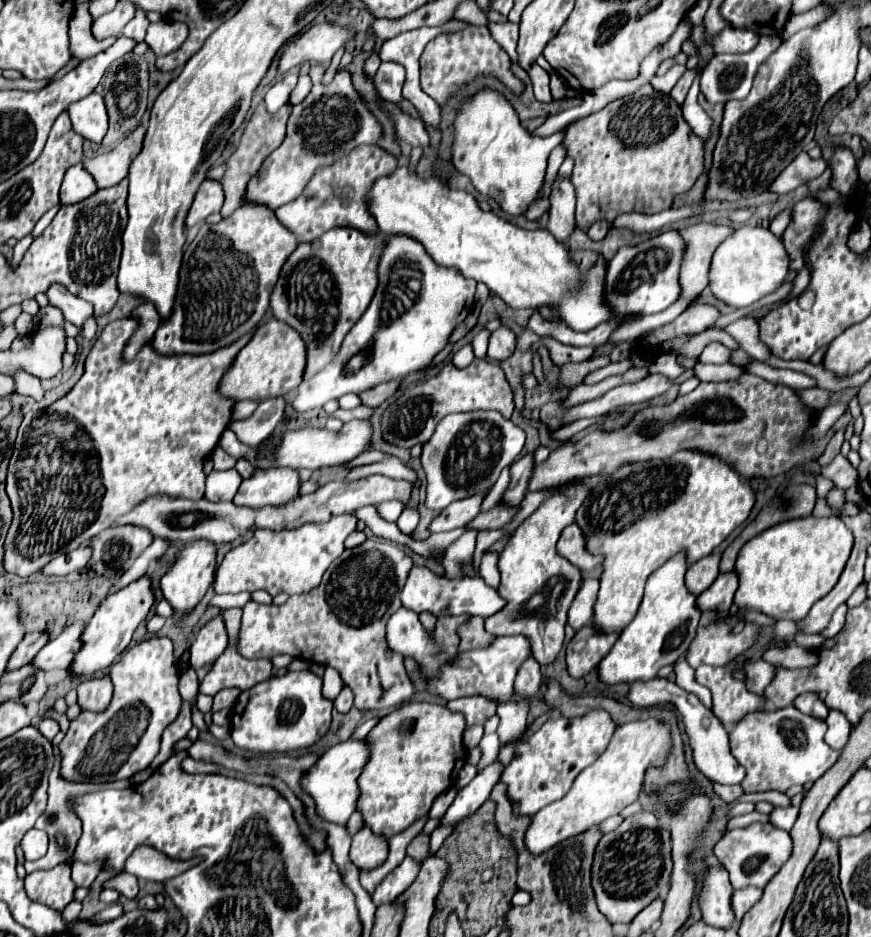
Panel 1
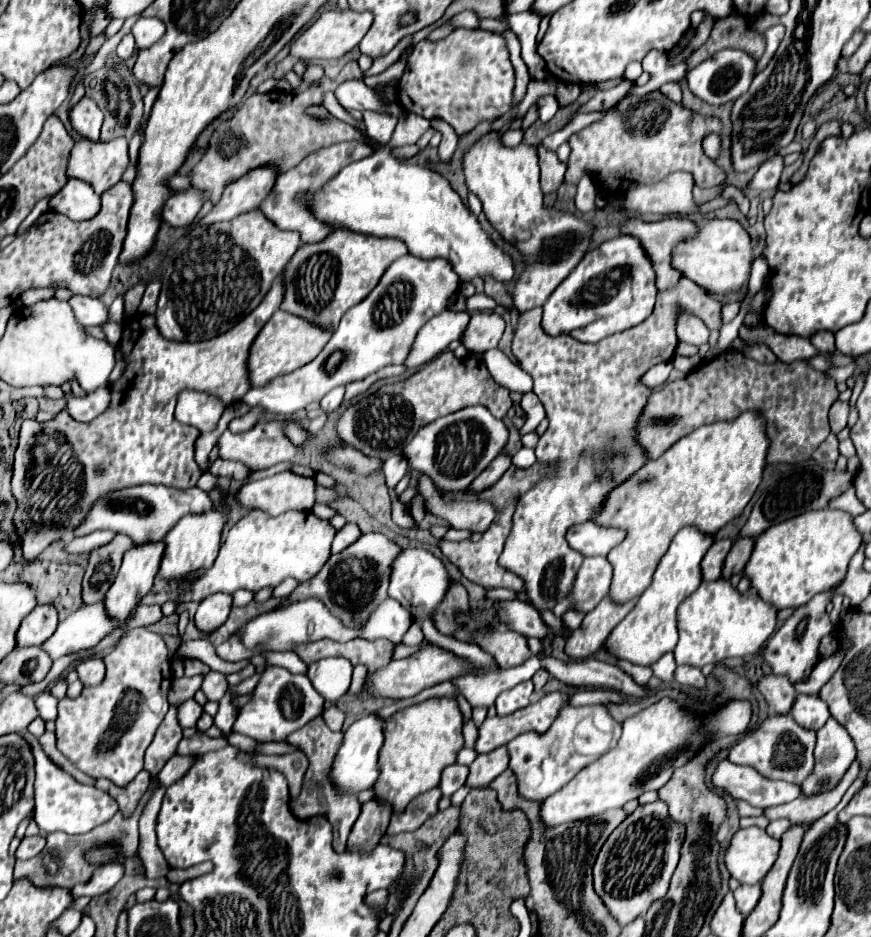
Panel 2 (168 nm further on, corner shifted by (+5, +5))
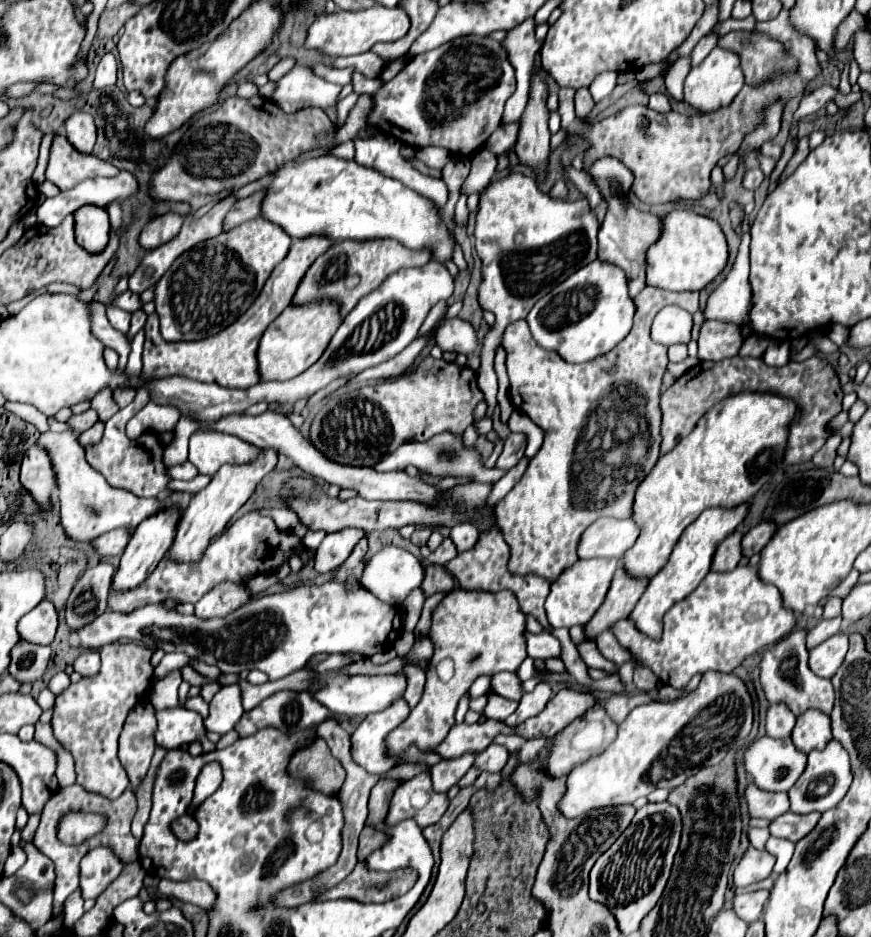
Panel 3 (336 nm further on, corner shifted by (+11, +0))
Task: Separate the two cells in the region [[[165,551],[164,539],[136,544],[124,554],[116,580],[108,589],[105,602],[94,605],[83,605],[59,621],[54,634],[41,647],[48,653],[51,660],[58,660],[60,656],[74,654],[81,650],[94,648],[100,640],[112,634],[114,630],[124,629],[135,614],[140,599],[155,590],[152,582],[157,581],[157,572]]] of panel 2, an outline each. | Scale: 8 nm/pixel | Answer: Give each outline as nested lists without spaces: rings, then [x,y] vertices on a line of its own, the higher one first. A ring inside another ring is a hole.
[[[164,539],[158,541],[144,542],[136,544],[124,554],[116,580],[108,589],[105,596],[105,604],[109,616],[115,619],[125,619],[138,607],[140,599],[155,590],[152,582],[157,581],[157,572],[165,551]]]
[[[105,604],[83,605],[59,621],[54,634],[41,647],[51,660],[94,648],[100,640],[114,630],[124,629],[135,611],[125,619],[115,619],[108,615]]]

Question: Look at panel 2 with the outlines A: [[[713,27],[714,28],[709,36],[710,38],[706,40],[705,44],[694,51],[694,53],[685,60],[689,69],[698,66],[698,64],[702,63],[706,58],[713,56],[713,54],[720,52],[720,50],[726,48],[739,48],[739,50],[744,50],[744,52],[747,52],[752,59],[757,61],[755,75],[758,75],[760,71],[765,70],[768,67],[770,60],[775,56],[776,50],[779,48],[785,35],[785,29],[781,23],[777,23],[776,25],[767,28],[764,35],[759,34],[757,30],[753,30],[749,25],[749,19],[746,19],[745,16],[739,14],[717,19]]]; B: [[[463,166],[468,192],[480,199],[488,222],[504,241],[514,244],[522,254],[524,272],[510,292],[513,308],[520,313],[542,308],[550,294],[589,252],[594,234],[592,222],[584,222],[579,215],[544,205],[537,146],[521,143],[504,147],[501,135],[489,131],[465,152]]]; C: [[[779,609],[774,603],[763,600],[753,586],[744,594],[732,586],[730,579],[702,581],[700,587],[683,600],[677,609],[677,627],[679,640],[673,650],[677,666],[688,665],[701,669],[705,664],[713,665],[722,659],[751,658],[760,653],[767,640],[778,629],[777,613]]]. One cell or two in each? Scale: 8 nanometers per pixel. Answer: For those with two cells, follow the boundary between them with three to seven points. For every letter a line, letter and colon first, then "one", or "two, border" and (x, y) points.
A: two, border (763, 35), (765, 50), (758, 61)
B: one
C: one

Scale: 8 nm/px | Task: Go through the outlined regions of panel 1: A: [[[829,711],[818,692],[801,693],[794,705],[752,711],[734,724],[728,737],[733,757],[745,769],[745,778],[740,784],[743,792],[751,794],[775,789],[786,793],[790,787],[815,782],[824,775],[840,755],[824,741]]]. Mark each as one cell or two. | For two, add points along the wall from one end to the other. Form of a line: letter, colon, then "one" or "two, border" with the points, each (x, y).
A: two, border (793, 706), (802, 712), (825, 718)

